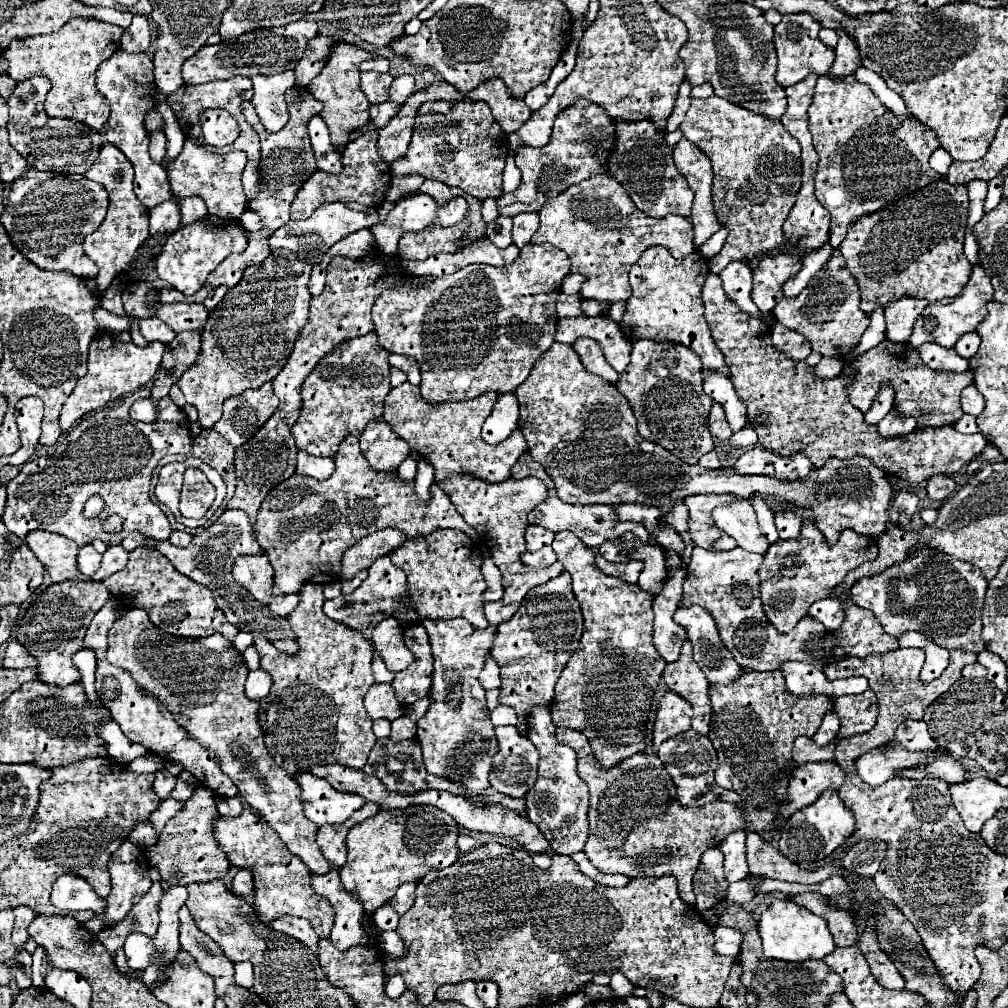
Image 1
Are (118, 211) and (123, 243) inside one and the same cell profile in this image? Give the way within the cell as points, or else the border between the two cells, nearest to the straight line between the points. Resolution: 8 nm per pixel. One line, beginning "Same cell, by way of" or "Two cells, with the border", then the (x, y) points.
Same cell, by way of (120, 227)

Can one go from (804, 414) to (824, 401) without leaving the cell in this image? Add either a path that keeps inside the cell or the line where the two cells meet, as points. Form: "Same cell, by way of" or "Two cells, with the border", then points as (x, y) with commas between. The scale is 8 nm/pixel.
Same cell, by way of (814, 406)

